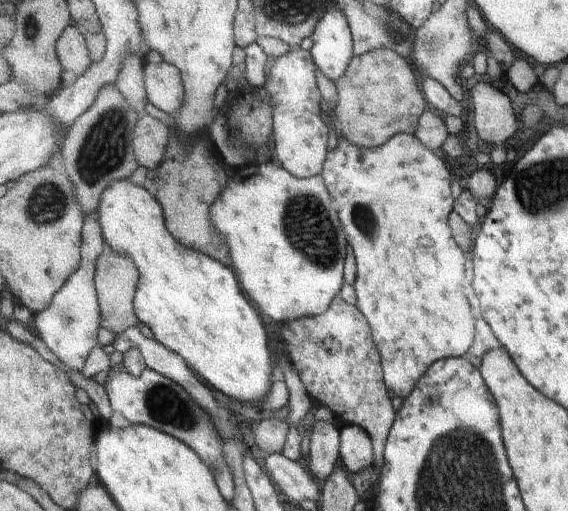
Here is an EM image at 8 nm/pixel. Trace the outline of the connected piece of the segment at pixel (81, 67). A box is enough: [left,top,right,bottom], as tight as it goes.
[57,23,93,77]

